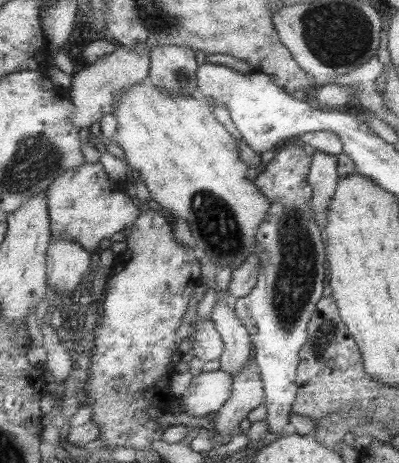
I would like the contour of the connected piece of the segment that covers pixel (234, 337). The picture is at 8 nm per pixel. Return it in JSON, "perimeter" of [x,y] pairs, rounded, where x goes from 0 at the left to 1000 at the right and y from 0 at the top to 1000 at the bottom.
{"perimeter":[[[549,624],[539,626],[539,657],[529,667],[524,691],[539,702],[561,737],[561,760],[546,771],[549,799],[581,814],[614,784],[624,784],[629,762],[624,754],[632,752],[632,743],[614,706],[581,667],[576,637],[564,641]]]}

